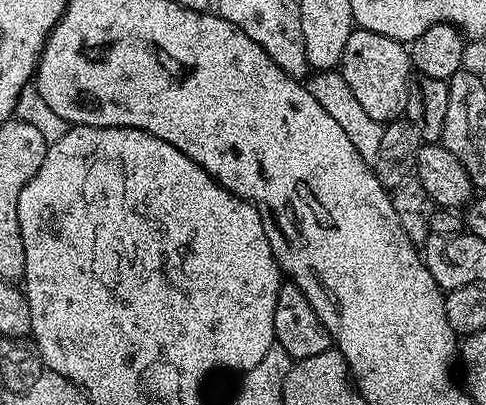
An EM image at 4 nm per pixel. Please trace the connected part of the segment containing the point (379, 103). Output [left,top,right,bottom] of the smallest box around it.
[338,29,414,124]

